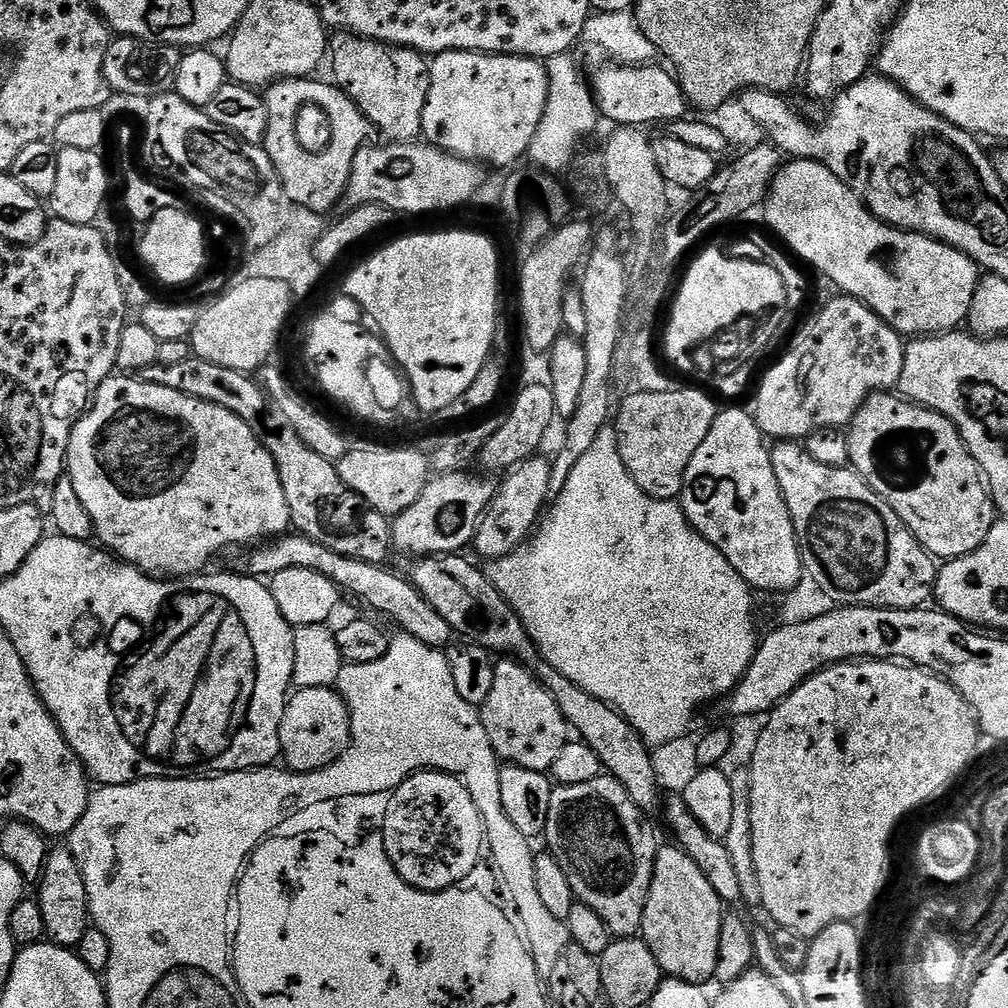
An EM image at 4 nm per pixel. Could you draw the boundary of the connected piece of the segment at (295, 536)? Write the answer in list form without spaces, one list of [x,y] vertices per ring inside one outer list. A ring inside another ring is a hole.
[[[295,530],[269,539],[252,550],[248,556],[247,575],[270,578],[282,570],[318,570],[318,574],[326,574],[326,578],[330,578],[347,595],[349,592],[352,596],[361,596],[374,611],[389,616],[397,624],[395,627],[399,631],[412,635],[426,646],[444,650],[453,643],[454,633],[450,622],[446,622],[446,618],[442,618],[442,614],[438,614],[438,610],[434,610],[434,606],[430,606],[430,602],[422,598],[422,594],[412,585],[412,581],[401,573],[400,577],[396,572],[387,572],[386,569],[380,568],[384,566],[379,563],[365,560],[356,554],[336,552],[327,543],[306,538]]]

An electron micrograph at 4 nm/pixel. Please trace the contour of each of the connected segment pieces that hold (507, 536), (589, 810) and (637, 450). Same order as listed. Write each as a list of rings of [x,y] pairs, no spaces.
[[[537,454],[517,464],[503,477],[504,480],[495,489],[491,504],[488,505],[476,530],[476,539],[474,548],[477,548],[482,555],[488,556],[489,561],[500,560],[504,556],[509,556],[512,551],[520,547],[529,536],[532,535],[537,527],[538,521],[541,519],[542,513],[545,511],[546,505],[550,500],[552,487],[550,486],[550,474],[552,473],[552,465],[547,459],[543,460],[543,455]]]
[[[602,774],[594,782],[578,782],[578,786],[561,784],[553,787],[550,798],[550,818],[542,837],[547,851],[558,858],[558,866],[566,873],[570,890],[574,890],[579,903],[590,906],[610,930],[614,938],[636,936],[642,929],[642,918],[648,901],[654,862],[658,851],[656,832],[645,812],[626,794],[622,782]]]
[[[673,386],[668,392],[632,393],[614,412],[616,449],[634,482],[655,500],[676,500],[684,488],[690,458],[714,426],[718,405],[700,388]]]

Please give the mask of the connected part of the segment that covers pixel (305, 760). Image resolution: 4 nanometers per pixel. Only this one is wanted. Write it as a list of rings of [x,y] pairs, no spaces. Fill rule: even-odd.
[[[335,687],[302,688],[289,695],[280,727],[280,756],[291,771],[317,772],[330,766],[348,749],[351,741],[352,719]]]

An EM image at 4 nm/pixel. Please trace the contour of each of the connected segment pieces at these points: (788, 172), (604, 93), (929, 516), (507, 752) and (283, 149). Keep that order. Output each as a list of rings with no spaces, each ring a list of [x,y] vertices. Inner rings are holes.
[[[789,159],[776,171],[763,201],[768,224],[809,264],[817,268],[843,295],[856,296],[878,314],[895,332],[905,338],[931,336],[959,329],[968,319],[970,298],[982,272],[977,264],[958,249],[933,236],[905,232],[872,215],[859,198],[825,164],[816,160]]]
[[[608,62],[605,68],[590,76],[590,87],[601,117],[613,120],[613,125],[647,126],[670,120],[683,120],[690,105],[680,89],[680,82],[667,67],[652,68],[651,63],[633,66]],[[668,71],[668,72],[667,72]]]
[[[891,391],[874,392],[847,425],[848,464],[902,518],[920,545],[937,561],[947,562],[978,550],[998,519],[991,491],[976,460],[968,453],[956,425],[932,409],[913,404]]]
[[[516,658],[496,660],[494,687],[490,690],[486,702],[479,705],[478,711],[482,718],[482,726],[486,726],[490,746],[504,764],[517,764],[526,770],[551,773],[554,758],[558,758],[562,746],[566,746],[570,739],[570,726],[566,722],[562,710],[558,710],[558,702],[554,702],[554,698],[550,698],[550,690],[546,690],[546,686],[542,684],[540,679]]]
[[[316,79],[279,80],[276,84],[269,84],[263,89],[266,138],[262,147],[270,162],[274,162],[274,170],[278,170],[278,178],[284,187],[285,197],[297,208],[323,214],[339,205],[350,180],[355,155],[373,139],[371,136],[374,136],[374,129],[370,118],[366,118],[366,114],[362,114],[356,103],[343,90],[336,87],[335,83],[327,79]],[[307,104],[317,104],[328,115],[328,124],[332,127],[328,148],[322,149],[320,153],[304,148],[299,134],[296,133],[300,111]]]

